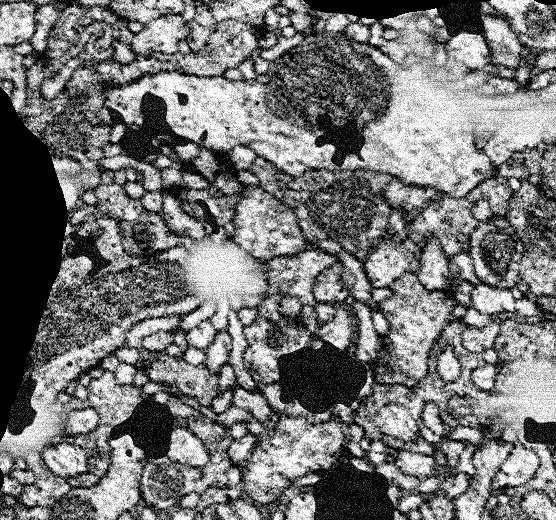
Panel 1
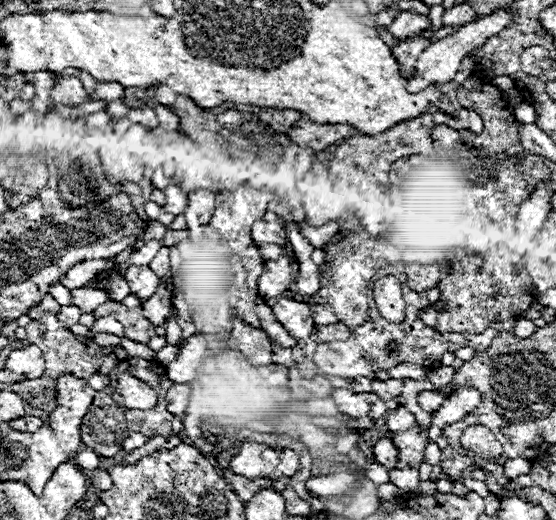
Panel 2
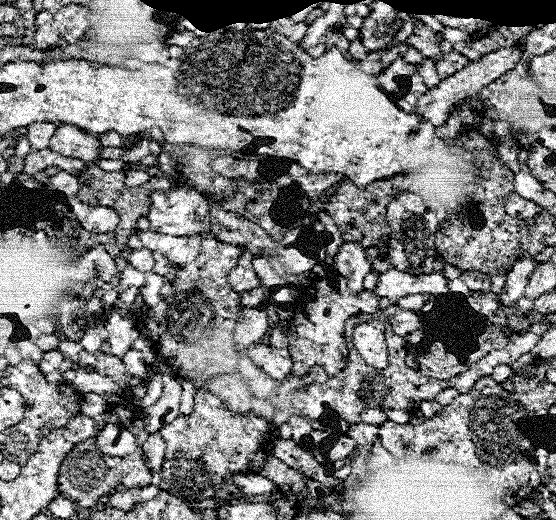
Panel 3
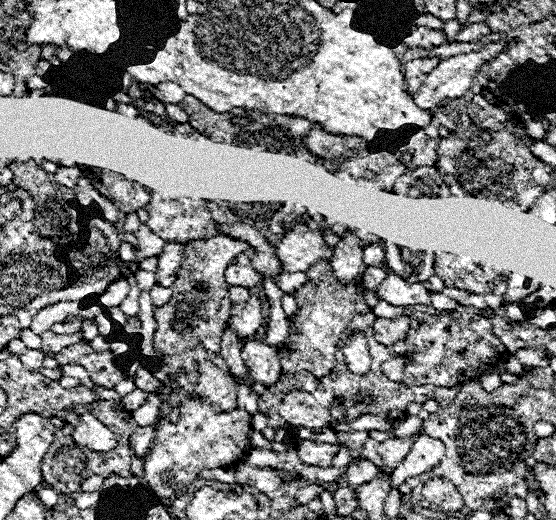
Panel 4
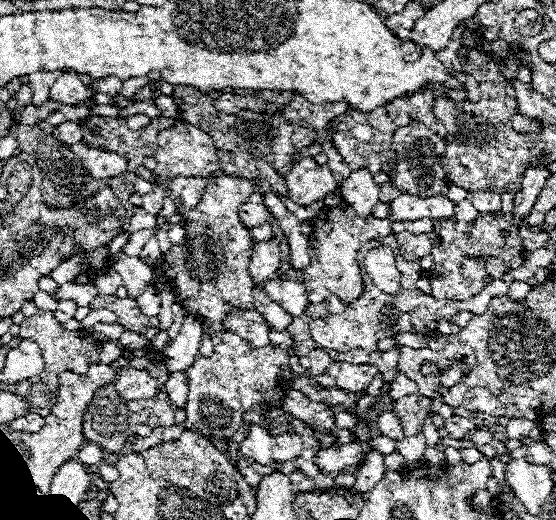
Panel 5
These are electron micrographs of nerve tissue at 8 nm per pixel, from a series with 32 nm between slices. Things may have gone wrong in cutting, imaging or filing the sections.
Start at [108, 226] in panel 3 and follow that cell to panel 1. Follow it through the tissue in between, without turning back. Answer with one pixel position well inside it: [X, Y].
[181, 223]

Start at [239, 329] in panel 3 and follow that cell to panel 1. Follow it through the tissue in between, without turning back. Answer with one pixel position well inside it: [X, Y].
[338, 334]

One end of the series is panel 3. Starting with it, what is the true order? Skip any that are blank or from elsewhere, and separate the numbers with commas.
3, 5, 2, 4, 1

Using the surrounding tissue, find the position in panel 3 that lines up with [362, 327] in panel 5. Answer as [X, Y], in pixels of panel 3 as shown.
[345, 398]

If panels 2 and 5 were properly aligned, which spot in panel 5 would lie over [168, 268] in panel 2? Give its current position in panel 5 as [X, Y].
[158, 255]

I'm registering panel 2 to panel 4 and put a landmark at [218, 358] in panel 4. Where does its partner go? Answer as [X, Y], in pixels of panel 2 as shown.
[250, 316]

